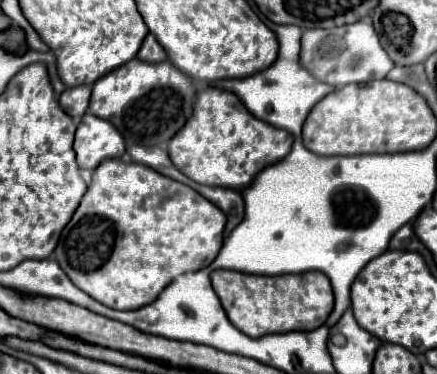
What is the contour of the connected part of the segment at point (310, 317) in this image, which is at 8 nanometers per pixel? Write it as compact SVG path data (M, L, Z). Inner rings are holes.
M213 270L213 290L217 292L229 322L251 338L291 330L315 330L325 324L333 308L333 290L323 272L255 276L235 270Z

